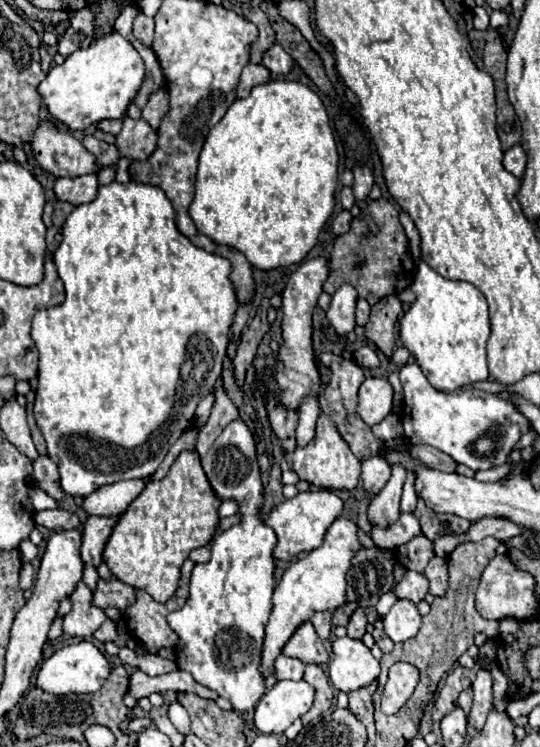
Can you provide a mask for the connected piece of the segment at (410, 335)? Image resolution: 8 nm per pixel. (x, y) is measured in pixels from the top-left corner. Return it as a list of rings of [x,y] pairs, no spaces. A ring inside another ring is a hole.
[[[414,259],[414,263],[416,275],[410,287],[416,293],[416,301],[400,321],[402,345],[414,355],[434,389],[458,391],[466,385],[488,381],[486,343],[490,321],[484,295],[472,283],[444,279],[422,259]]]

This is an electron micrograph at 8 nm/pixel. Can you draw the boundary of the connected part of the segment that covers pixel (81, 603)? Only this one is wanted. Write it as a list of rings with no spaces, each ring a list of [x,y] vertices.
[[[84,581],[78,583],[72,593],[72,611],[64,617],[64,633],[72,637],[90,639],[94,631],[106,621],[106,613],[102,609],[92,607],[92,591]]]

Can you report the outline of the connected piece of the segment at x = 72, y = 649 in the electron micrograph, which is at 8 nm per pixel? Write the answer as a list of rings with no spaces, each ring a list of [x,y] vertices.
[[[80,641],[74,645],[66,645],[60,651],[56,651],[52,657],[48,657],[36,675],[36,685],[42,691],[48,691],[52,695],[68,695],[68,693],[94,693],[102,687],[106,677],[110,675],[110,665],[102,651],[90,643]]]

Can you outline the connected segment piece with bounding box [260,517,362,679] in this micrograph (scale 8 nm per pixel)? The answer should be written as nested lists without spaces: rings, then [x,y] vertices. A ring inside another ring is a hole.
[[[338,517],[326,531],[324,541],[320,547],[312,549],[304,557],[296,559],[292,563],[280,583],[274,589],[274,609],[270,615],[270,621],[266,625],[266,635],[264,635],[264,647],[262,647],[262,663],[260,663],[260,673],[264,679],[270,679],[274,675],[274,661],[282,653],[284,643],[294,635],[296,627],[302,623],[310,621],[314,613],[326,611],[330,607],[342,607],[346,601],[346,571],[350,567],[350,559],[354,553],[362,549],[356,537],[356,523],[348,517]]]

